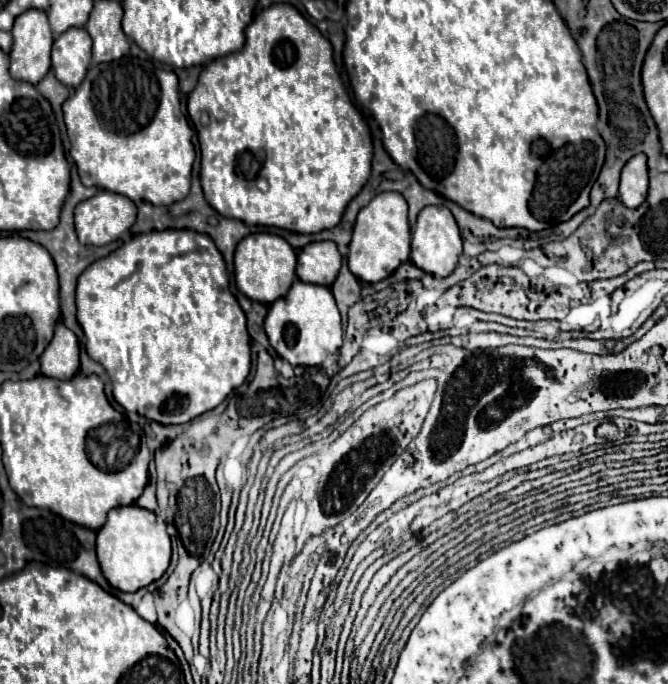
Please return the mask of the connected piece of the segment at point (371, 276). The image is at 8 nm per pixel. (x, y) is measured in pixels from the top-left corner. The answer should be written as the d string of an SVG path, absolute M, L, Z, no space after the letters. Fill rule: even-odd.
M398 192L378 194L366 208L358 212L354 236L350 242L348 268L362 282L380 282L388 278L400 264L410 256L410 226L408 226L408 204Z

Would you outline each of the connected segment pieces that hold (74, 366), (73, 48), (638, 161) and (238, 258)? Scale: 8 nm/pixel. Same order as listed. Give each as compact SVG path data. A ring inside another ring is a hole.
M62 322L56 326L54 338L40 356L40 372L48 378L70 380L80 368L80 346L76 334Z
M70 28L60 34L52 46L52 70L56 78L68 86L76 88L84 80L92 60L92 38L84 28Z
M636 154L622 170L620 180L620 192L618 200L626 208L638 208L644 202L644 196L648 196L648 168L646 168L646 156Z
M252 234L246 236L234 256L234 274L236 274L236 288L250 300L272 304L280 296L288 292L292 282L296 280L296 252L294 248L276 234Z

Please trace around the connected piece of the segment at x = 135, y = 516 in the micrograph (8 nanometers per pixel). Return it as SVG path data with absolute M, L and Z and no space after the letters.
M136 504L114 508L108 512L108 520L100 528L96 552L100 568L110 586L122 592L136 592L158 580L170 564L170 536L166 532L166 522L162 522L154 512Z

